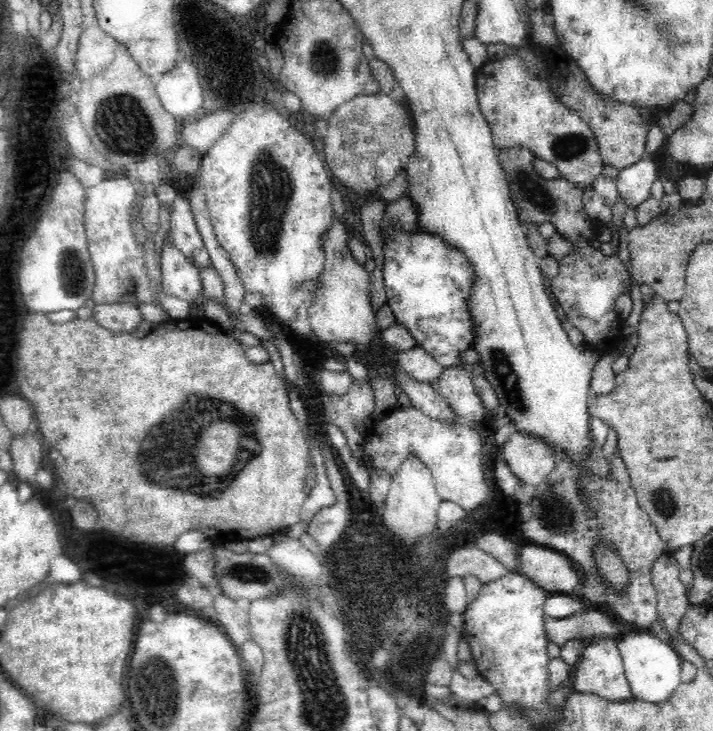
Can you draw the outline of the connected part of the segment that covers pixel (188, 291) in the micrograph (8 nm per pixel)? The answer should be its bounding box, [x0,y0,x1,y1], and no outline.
[160,236,202,302]

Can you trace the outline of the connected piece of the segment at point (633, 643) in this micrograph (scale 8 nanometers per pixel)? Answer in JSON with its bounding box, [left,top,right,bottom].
[618,630,684,702]

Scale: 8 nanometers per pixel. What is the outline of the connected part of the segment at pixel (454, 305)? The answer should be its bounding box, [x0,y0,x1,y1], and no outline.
[384,228,476,370]

